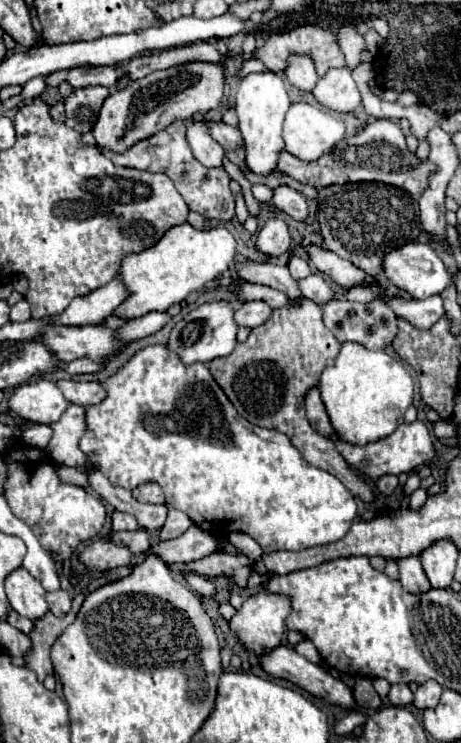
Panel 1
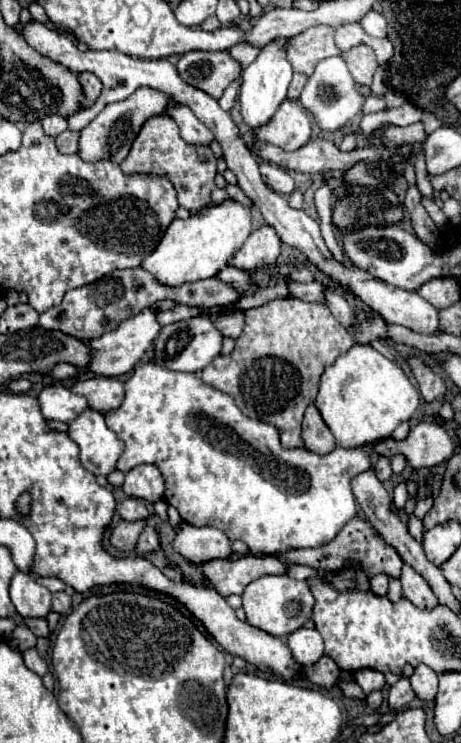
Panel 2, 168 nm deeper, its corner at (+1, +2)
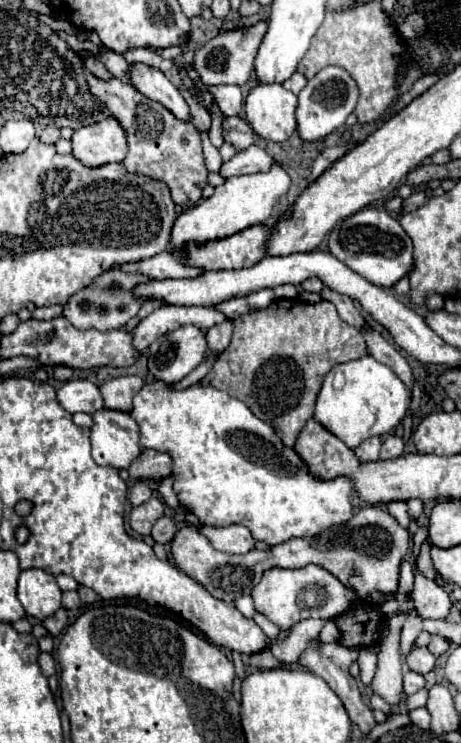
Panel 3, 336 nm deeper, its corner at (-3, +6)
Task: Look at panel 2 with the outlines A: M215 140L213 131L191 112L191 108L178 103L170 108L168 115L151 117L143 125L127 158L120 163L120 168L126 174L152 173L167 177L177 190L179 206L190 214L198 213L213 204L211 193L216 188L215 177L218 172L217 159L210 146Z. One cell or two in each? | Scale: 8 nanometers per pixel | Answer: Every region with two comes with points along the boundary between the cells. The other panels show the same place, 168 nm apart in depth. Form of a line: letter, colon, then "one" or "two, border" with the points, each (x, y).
A: two, border (168, 114), (178, 126), (179, 134), (186, 142), (199, 147), (209, 146)

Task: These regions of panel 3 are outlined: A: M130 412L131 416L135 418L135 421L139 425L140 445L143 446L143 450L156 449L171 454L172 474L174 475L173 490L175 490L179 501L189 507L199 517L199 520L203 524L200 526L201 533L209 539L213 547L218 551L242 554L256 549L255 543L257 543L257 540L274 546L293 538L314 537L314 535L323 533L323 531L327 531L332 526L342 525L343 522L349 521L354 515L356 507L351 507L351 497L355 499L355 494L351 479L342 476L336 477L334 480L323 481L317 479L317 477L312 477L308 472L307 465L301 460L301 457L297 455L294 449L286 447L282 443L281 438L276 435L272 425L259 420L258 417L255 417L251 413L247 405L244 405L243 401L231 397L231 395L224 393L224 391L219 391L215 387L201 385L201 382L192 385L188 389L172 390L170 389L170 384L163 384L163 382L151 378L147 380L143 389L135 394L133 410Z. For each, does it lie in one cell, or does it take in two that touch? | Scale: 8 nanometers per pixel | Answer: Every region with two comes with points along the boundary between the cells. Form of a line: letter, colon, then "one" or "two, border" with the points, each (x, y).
A: two, border (203, 525), (226, 526), (231, 523), (244, 524), (256, 540)

